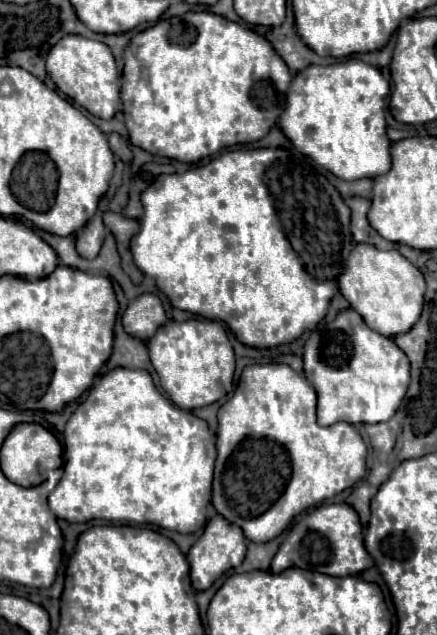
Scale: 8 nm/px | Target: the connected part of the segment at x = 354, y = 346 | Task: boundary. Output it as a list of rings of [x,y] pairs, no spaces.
[[[353,308],[341,310],[323,332],[309,336],[303,350],[303,364],[303,372],[317,392],[317,422],[321,426],[331,426],[341,420],[349,424],[387,422],[397,412],[409,386],[409,360],[405,352],[391,338],[371,330]]]

